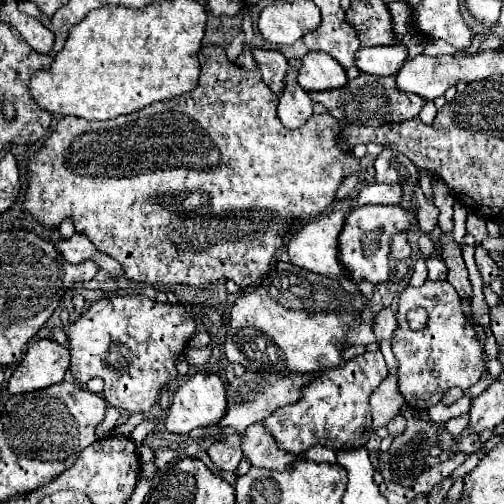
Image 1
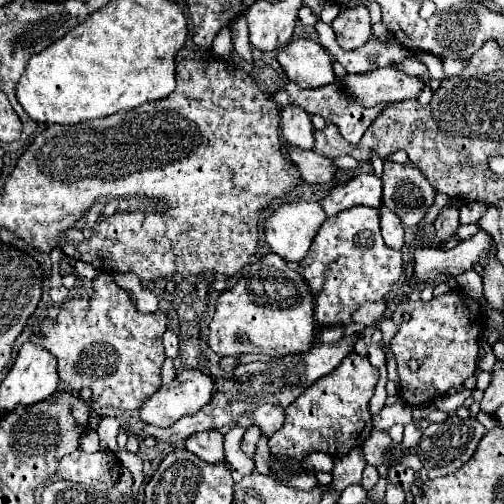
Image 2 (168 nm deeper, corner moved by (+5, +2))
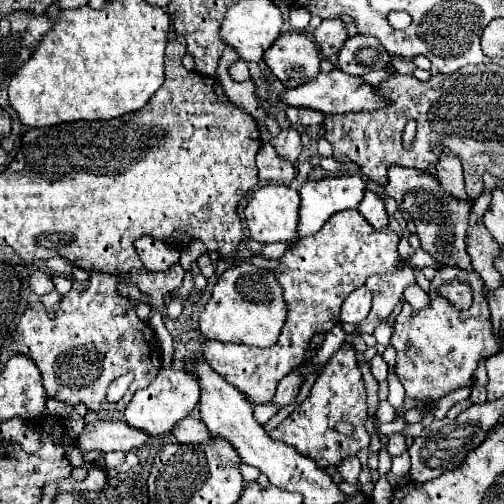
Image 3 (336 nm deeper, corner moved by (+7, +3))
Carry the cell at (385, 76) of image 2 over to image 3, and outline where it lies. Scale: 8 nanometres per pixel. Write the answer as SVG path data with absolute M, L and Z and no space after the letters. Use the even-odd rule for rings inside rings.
M331 70L329 74L317 74L313 80L293 88L293 90L285 90L279 100L287 106L293 108L311 108L323 114L343 114L343 112L363 112L363 110L373 110L373 108L381 108L381 104L385 104L385 100L381 100L381 96L377 96L377 92L365 84L361 78L353 78L341 70Z

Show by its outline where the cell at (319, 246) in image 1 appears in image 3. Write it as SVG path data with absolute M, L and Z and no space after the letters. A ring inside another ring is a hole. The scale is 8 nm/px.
M261 186L253 192L245 206L245 222L249 228L249 234L255 242L259 244L269 244L269 242L285 242L285 244L295 244L297 242L297 208L299 208L299 194L287 186Z

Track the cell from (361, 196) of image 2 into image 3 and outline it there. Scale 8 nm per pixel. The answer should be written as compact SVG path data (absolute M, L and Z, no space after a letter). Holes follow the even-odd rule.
M335 176L335 178L323 178L323 180L309 180L301 186L301 206L299 206L299 224L297 224L297 236L305 238L315 234L335 212L357 208L361 202L365 190L365 180L361 176Z

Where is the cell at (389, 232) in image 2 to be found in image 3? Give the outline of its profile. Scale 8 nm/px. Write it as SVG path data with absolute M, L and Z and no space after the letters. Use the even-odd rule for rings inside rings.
M365 190L361 204L357 206L357 210L361 212L361 216L365 216L365 220L373 226L373 228L383 228L387 226L387 212L383 202L379 200L379 196L371 190Z

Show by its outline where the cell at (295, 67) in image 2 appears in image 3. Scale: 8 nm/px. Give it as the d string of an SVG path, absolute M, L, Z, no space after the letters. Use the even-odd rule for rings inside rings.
M289 30L271 44L263 60L287 88L297 88L319 74L321 54L311 38Z

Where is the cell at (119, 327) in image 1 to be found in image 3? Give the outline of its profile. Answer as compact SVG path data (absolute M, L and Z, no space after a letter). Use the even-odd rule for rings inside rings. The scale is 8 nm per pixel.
M93 272L89 278L89 284L83 290L71 288L69 294L61 298L59 306L55 308L55 318L49 318L49 314L41 302L27 306L27 310L23 312L23 316L15 328L11 350L15 354L29 356L35 362L35 366L39 368L39 372L43 376L43 388L49 398L57 398L59 402L65 402L71 406L85 404L89 410L123 410L127 406L129 398L133 396L133 392L151 384L153 378L159 374L161 356L159 356L159 346L153 338L153 330L137 318L135 304L117 294L115 278L117 276ZM125 372L133 372L135 380L133 380L129 392L123 396L123 400L119 400L117 404L109 404L105 400L107 386Z

